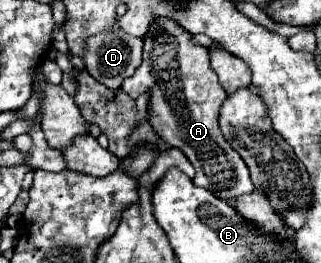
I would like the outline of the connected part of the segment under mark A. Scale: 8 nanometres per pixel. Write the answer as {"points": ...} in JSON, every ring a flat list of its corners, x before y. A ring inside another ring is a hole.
{"points":[[173,19,153,21,143,37,143,63,123,81,121,91,135,99,145,87,153,89,153,127,161,141,181,149,191,159,197,171,193,177,197,187,211,191,227,203,235,203,239,197,253,193,253,183,245,161,225,141,219,127,219,109,227,93,209,65,209,49,191,43,189,37,191,35,181,25,173,23]]}

